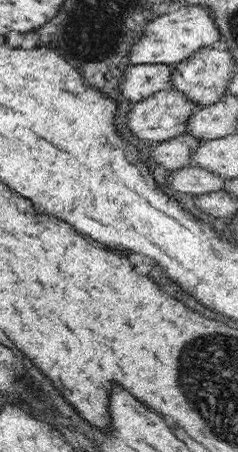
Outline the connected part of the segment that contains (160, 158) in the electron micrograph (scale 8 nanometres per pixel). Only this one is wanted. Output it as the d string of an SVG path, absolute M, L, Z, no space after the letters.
M183 134L153 143L151 156L156 164L167 170L177 170L190 165L190 154L200 145L197 137Z

